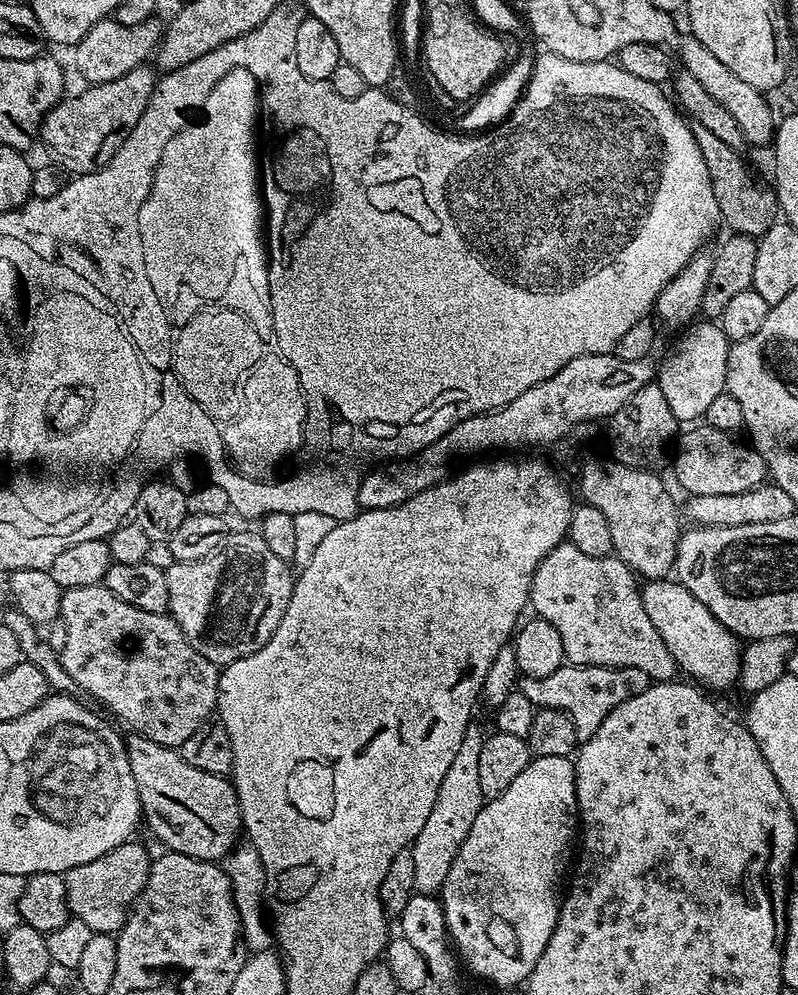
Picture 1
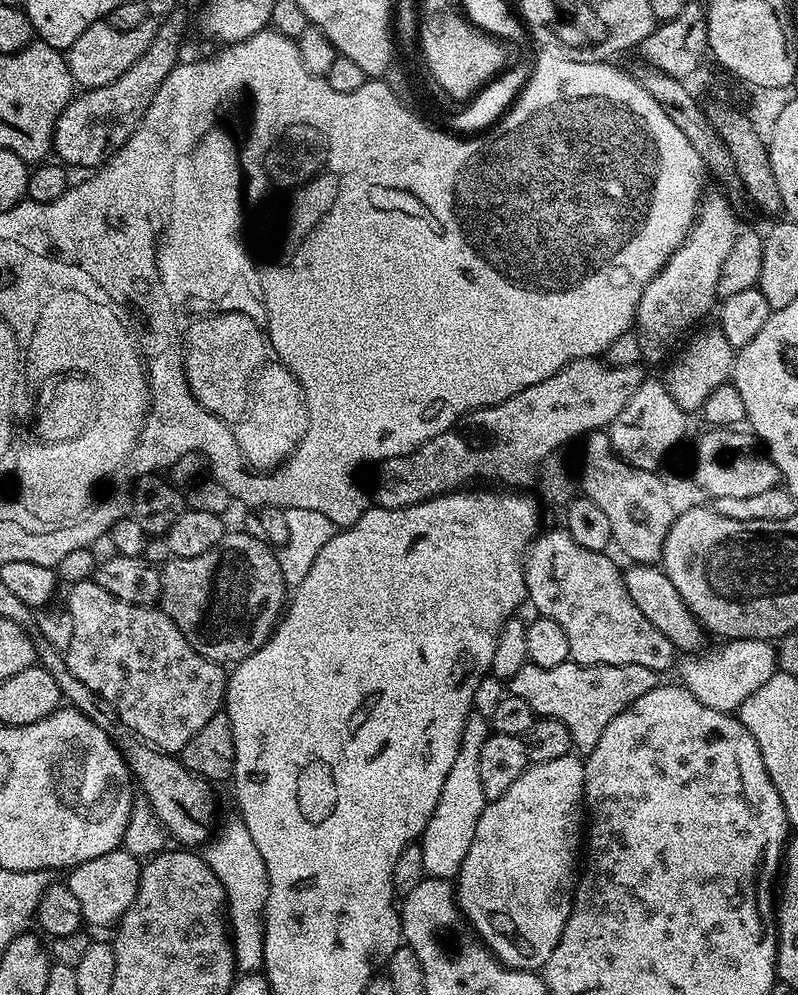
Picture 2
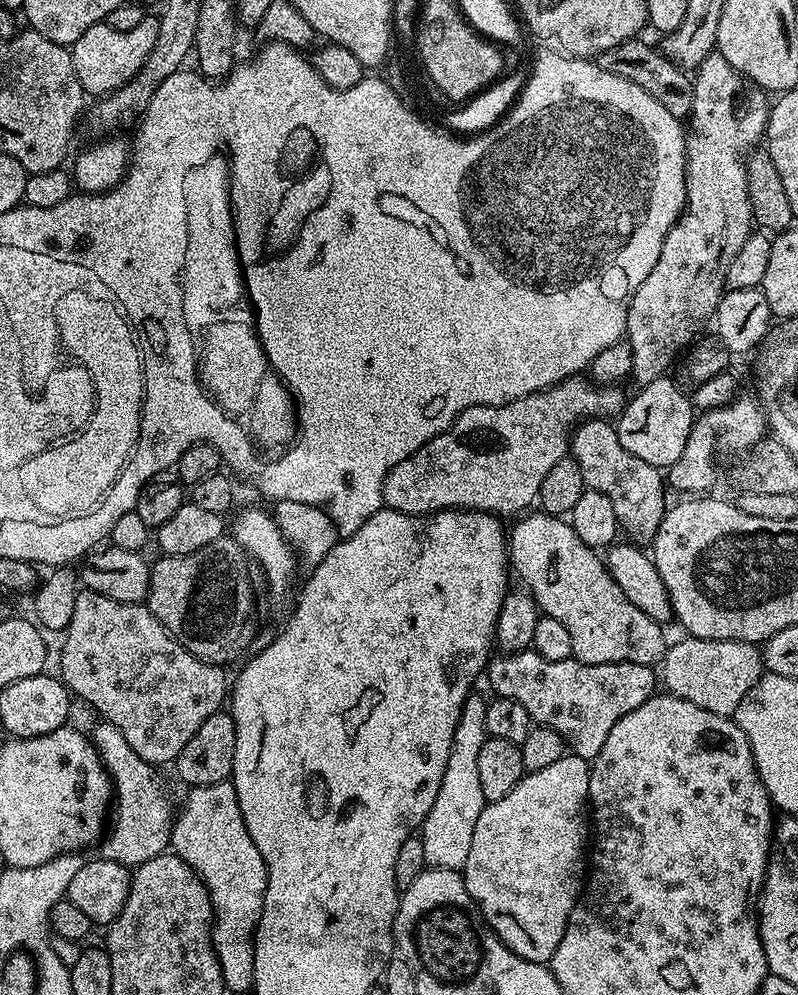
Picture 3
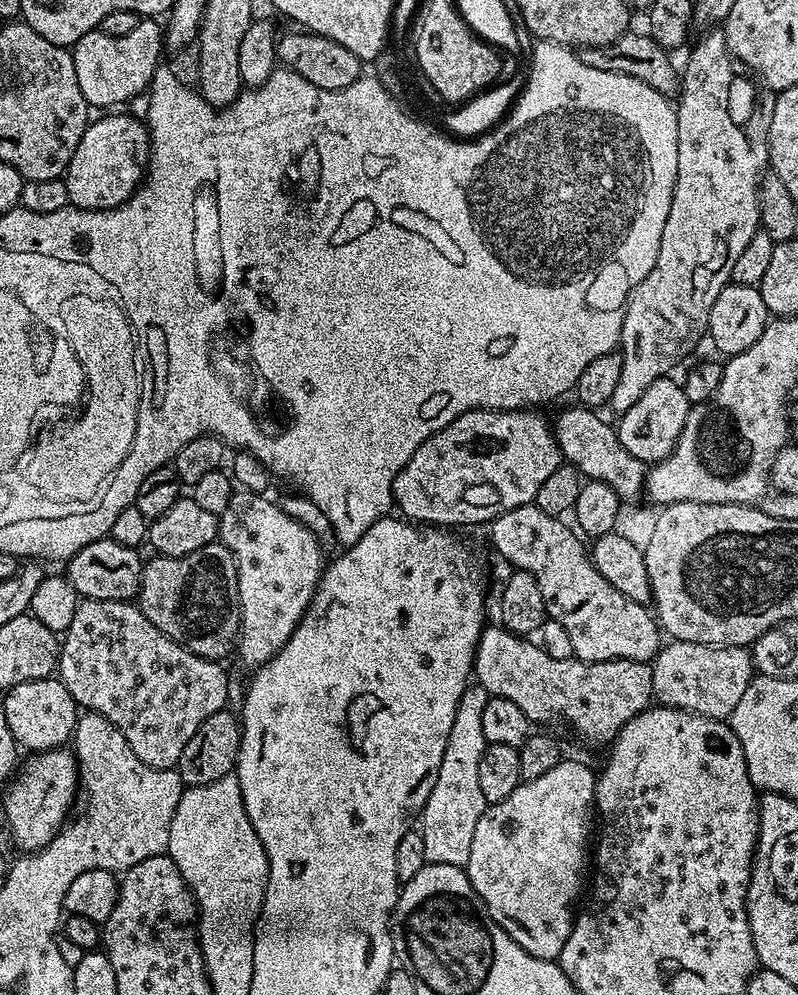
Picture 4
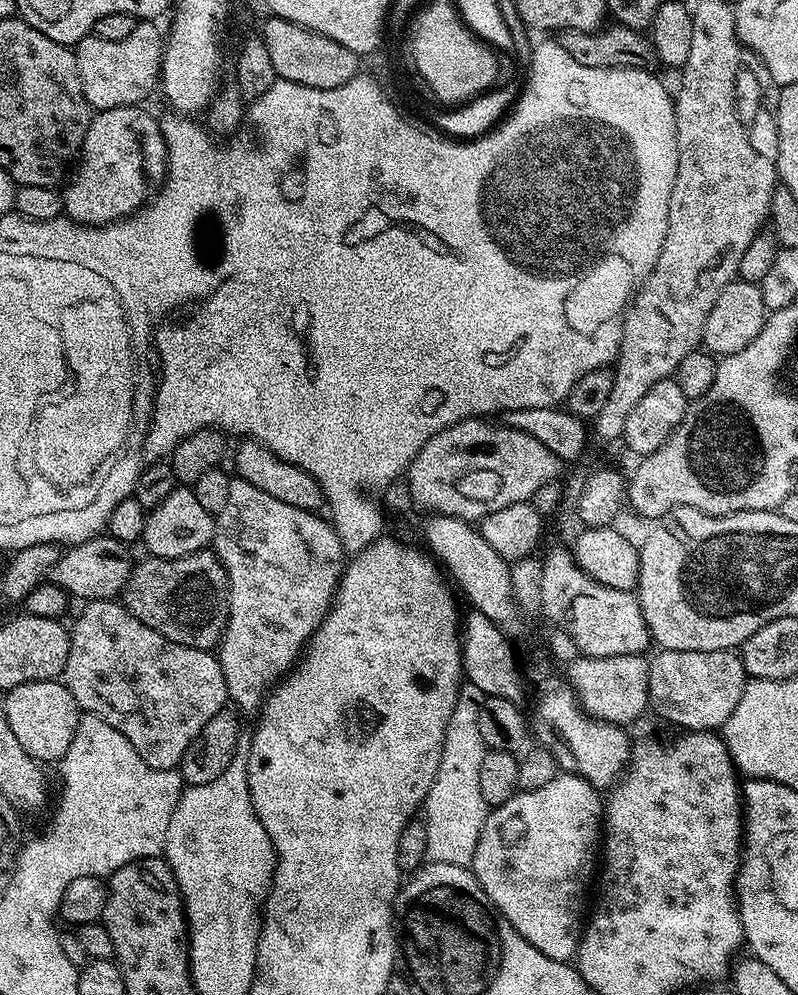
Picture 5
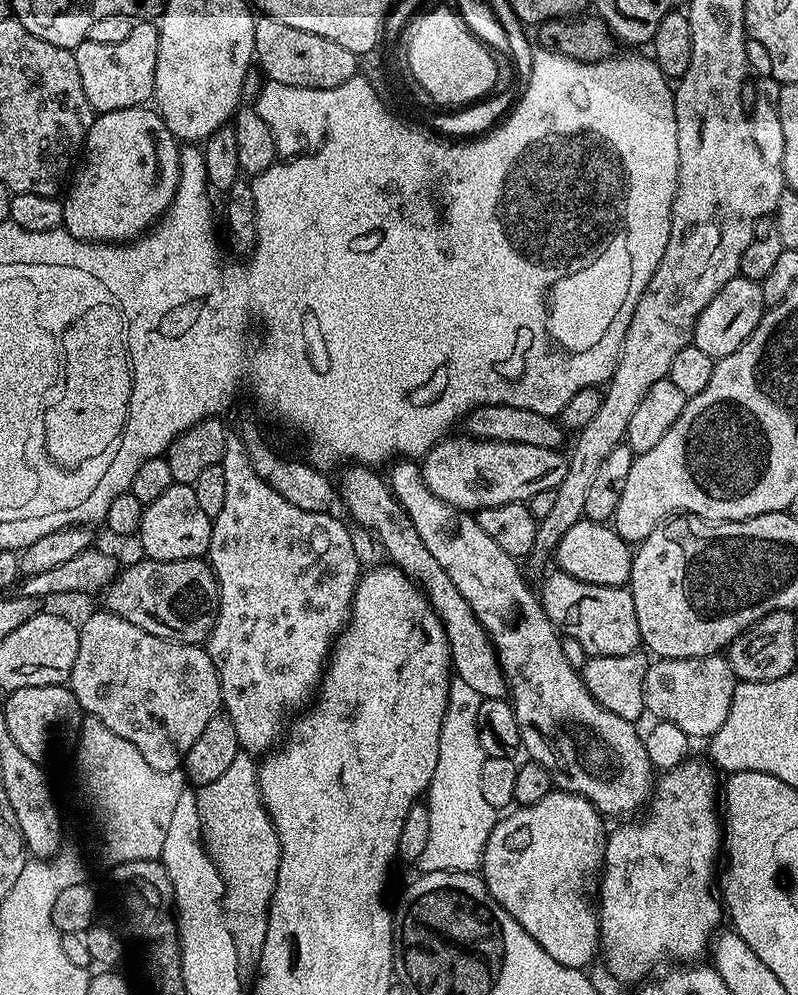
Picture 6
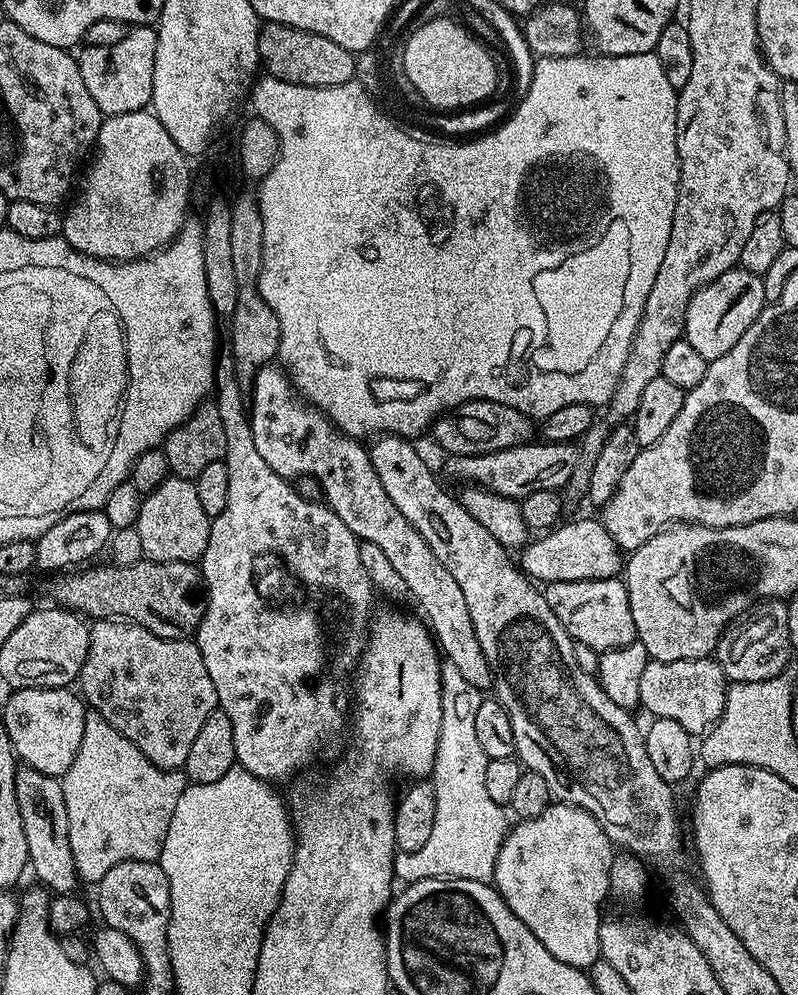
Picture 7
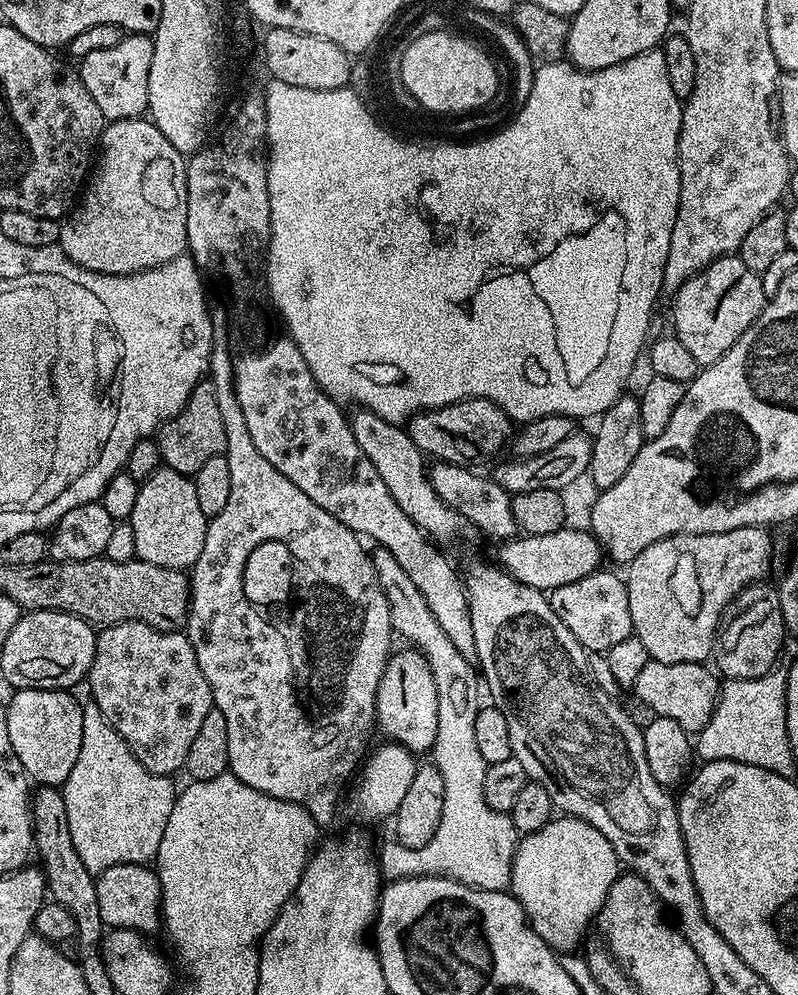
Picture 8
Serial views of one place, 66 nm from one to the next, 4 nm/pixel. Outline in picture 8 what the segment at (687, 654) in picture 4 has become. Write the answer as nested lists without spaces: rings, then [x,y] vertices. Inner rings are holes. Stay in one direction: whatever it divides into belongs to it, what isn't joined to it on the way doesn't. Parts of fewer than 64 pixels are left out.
[[[650,658],[638,673],[634,693],[636,692],[637,698],[649,708],[652,716],[674,718],[674,722],[678,722],[682,730],[686,730],[689,734],[698,734],[704,729],[706,722],[710,722],[721,686],[721,681],[716,680],[717,673],[711,667],[710,669],[704,667],[708,666],[703,663],[686,662],[667,664]]]

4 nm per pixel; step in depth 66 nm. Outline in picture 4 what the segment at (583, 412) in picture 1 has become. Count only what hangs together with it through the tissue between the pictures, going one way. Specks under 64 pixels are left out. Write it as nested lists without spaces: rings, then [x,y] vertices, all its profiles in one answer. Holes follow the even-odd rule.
[[[473,408],[438,434],[426,438],[392,483],[392,498],[398,512],[400,508],[399,515],[420,526],[487,525],[506,510],[533,503],[542,482],[562,463],[553,425],[549,421],[547,424],[536,412],[539,411],[526,408]]]

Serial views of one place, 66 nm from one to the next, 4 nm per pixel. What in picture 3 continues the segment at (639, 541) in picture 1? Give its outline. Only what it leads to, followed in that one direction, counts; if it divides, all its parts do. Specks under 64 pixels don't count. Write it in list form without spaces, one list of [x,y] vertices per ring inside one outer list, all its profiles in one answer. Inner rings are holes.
[[[604,418],[584,420],[576,425],[570,441],[570,455],[578,462],[578,470],[582,470],[585,488],[593,488],[610,498],[621,529],[625,533],[633,532],[637,541],[651,541],[666,511],[665,473],[650,466],[650,462],[642,462],[642,458],[634,458],[634,454],[618,442],[615,423]]]

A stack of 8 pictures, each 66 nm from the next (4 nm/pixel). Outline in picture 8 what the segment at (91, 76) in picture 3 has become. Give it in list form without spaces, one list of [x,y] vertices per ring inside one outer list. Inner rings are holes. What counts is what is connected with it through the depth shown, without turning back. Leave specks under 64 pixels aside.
[[[148,34],[125,35],[118,46],[106,50],[94,50],[91,54],[79,57],[78,71],[82,86],[90,90],[98,110],[102,110],[105,121],[135,120],[148,111],[150,94],[150,62],[154,62],[153,37]]]

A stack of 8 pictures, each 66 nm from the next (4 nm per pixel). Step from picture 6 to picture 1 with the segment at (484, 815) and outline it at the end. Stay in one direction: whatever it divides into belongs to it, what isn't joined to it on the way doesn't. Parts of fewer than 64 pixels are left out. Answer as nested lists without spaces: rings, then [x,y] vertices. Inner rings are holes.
[[[469,726],[466,730],[466,738],[462,738],[462,746],[458,746],[458,754],[450,770],[446,770],[442,786],[438,786],[434,810],[430,810],[426,826],[422,826],[418,838],[412,843],[410,851],[414,858],[414,886],[421,896],[439,893],[450,874],[450,866],[454,866],[458,850],[462,850],[462,842],[466,842],[466,834],[470,834],[470,826],[474,826],[474,818],[478,818],[485,806],[486,801],[478,779],[478,761],[485,735],[485,729],[476,726]]]

